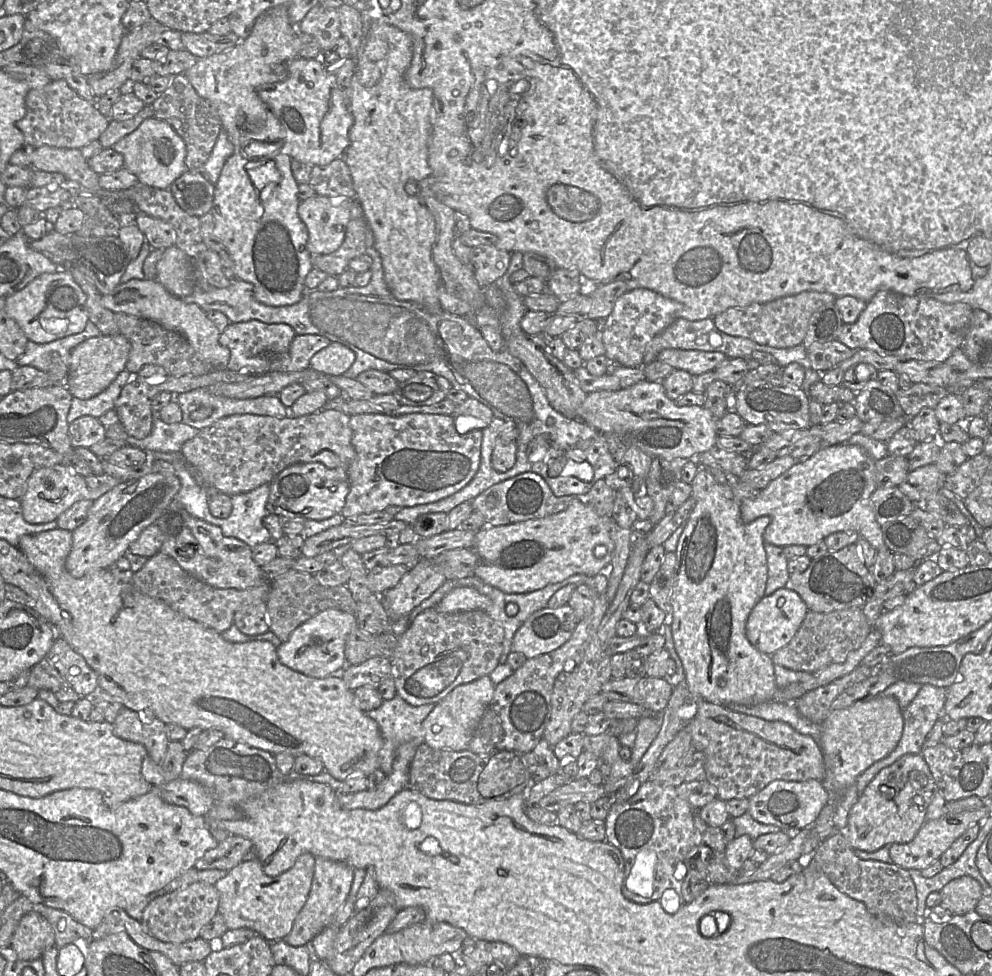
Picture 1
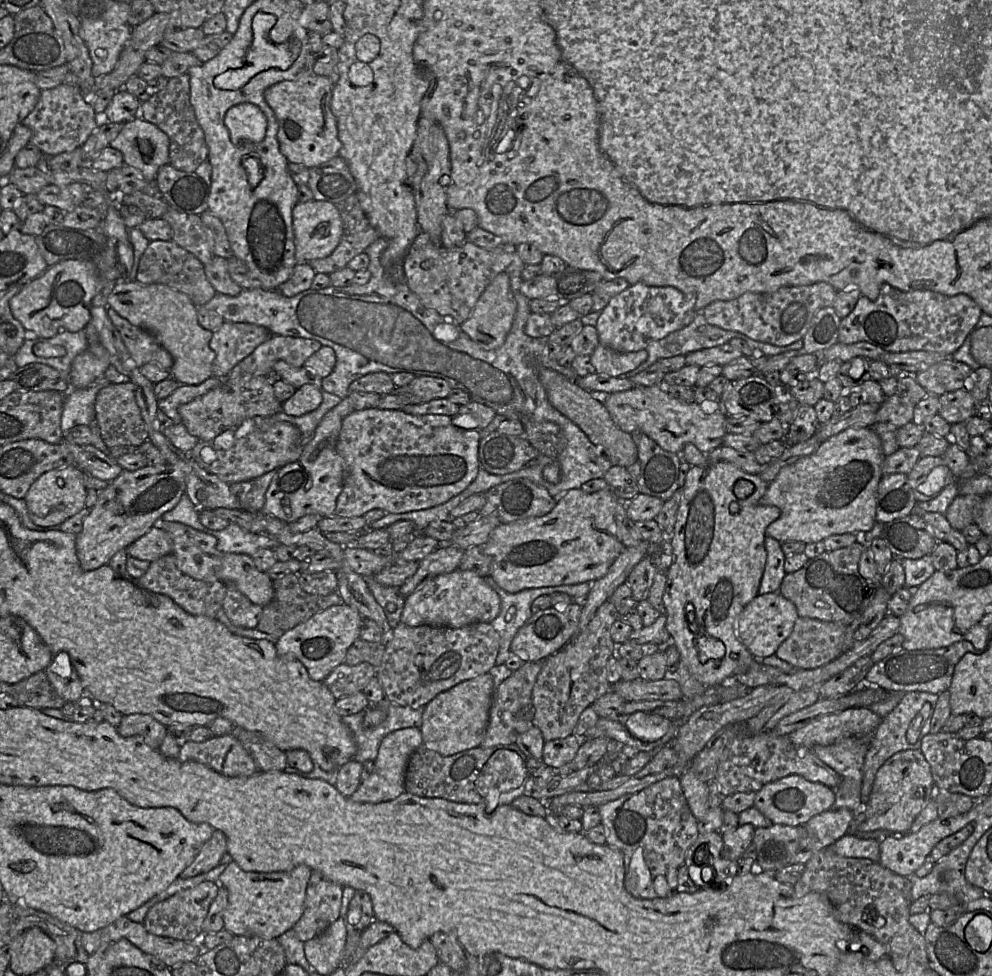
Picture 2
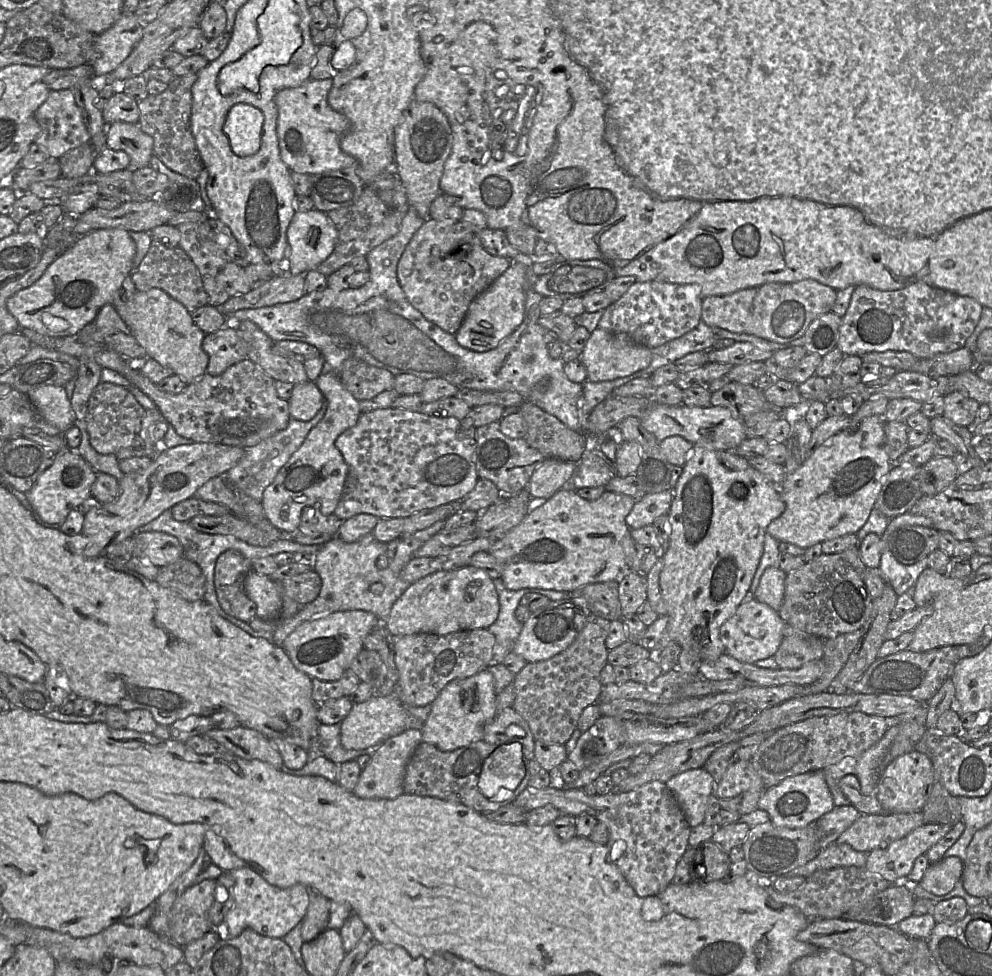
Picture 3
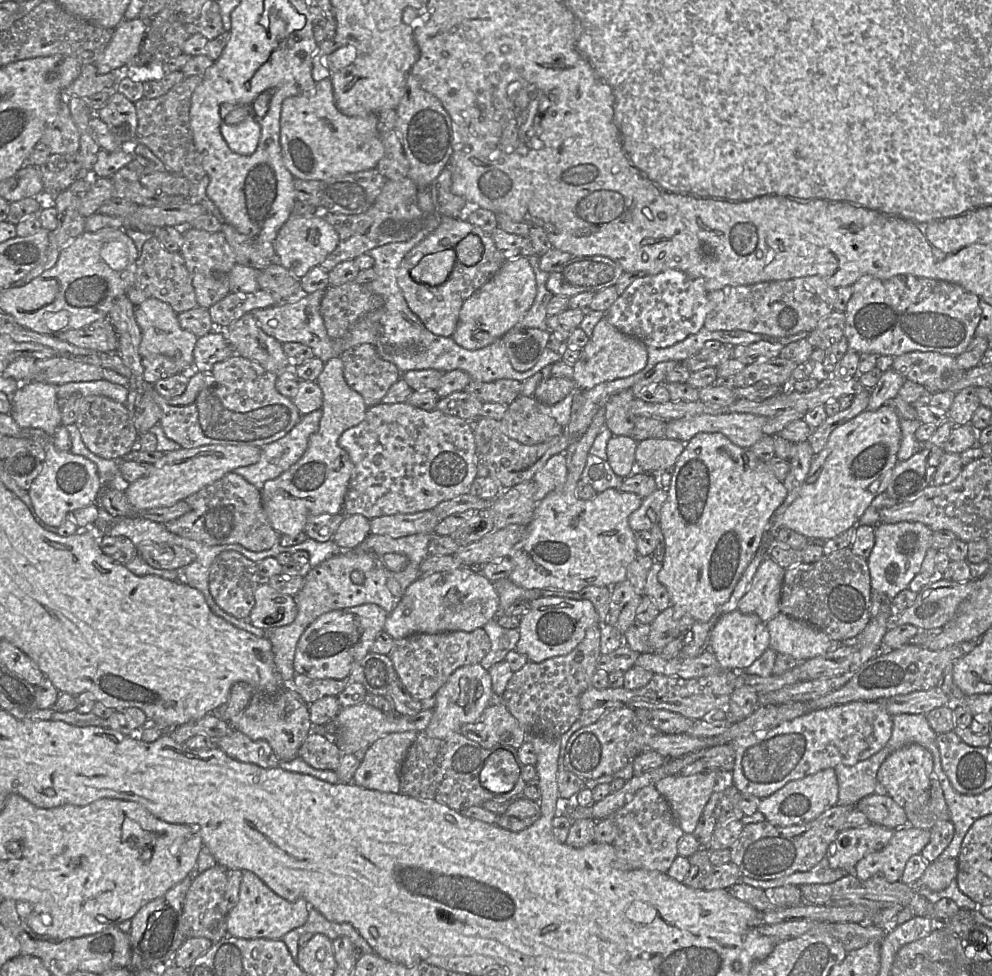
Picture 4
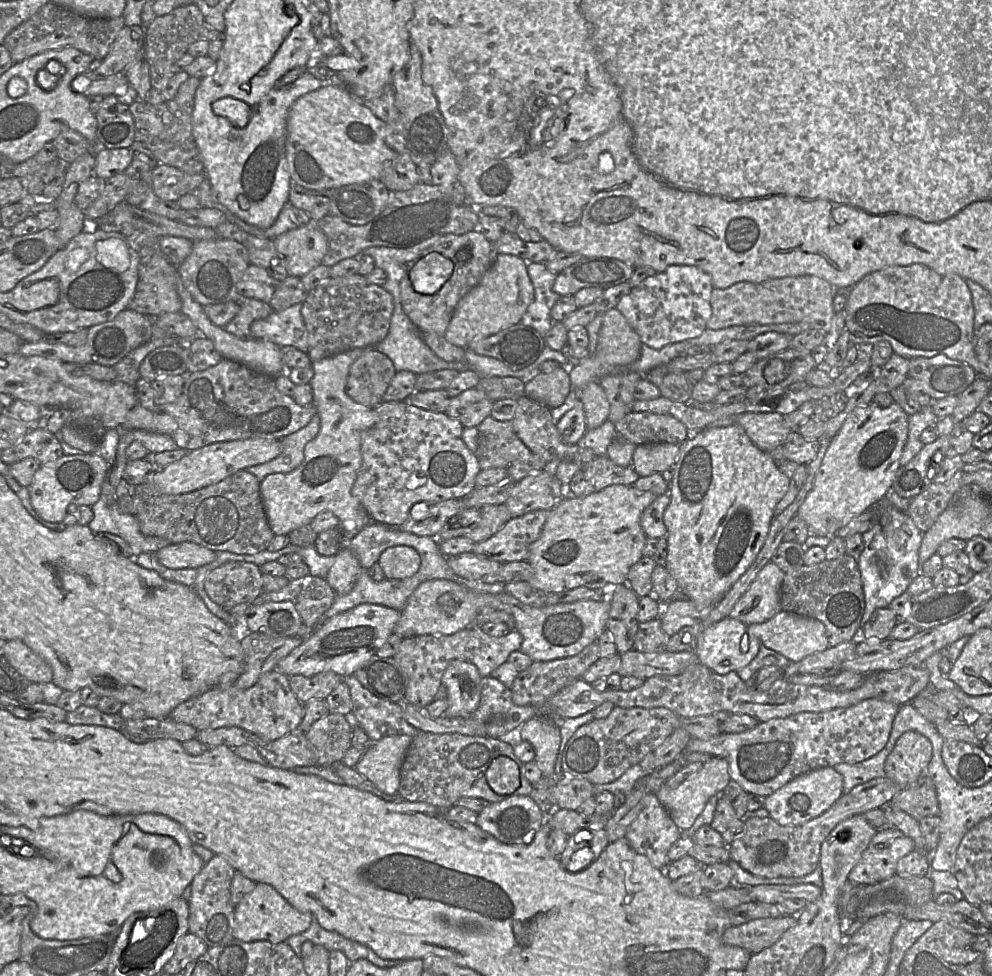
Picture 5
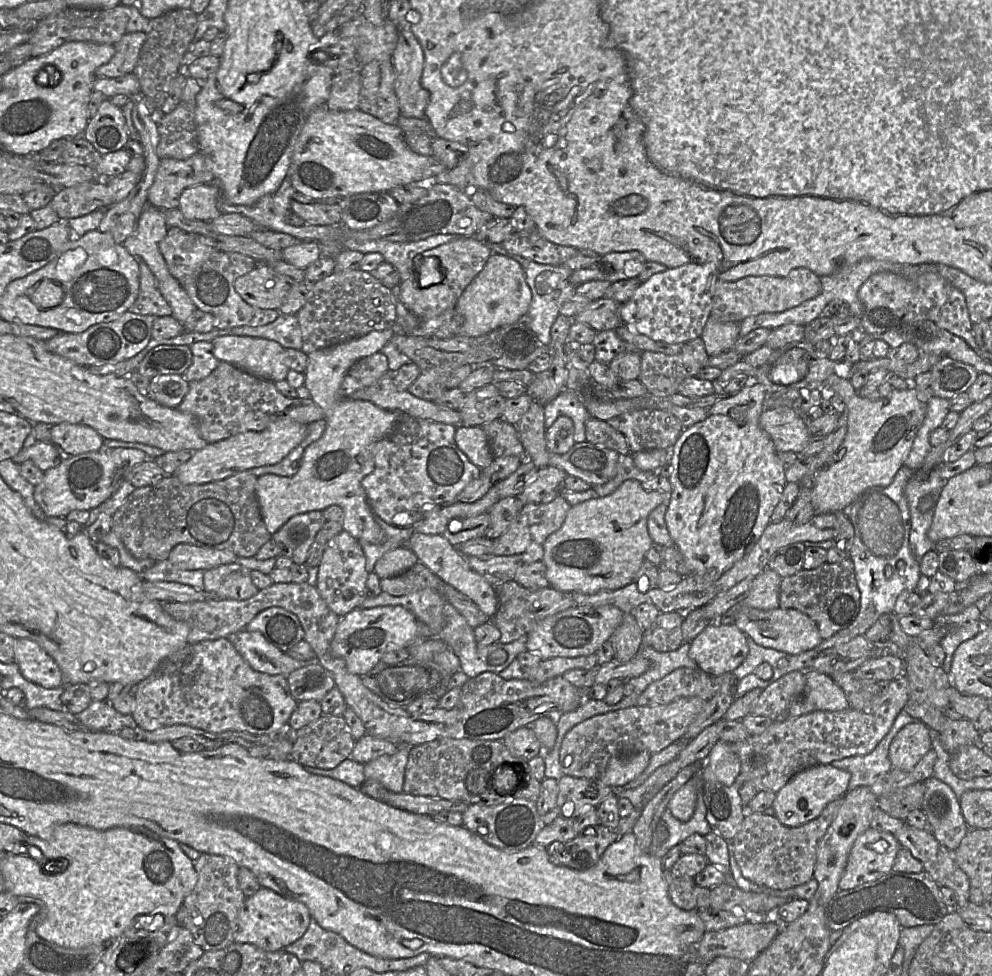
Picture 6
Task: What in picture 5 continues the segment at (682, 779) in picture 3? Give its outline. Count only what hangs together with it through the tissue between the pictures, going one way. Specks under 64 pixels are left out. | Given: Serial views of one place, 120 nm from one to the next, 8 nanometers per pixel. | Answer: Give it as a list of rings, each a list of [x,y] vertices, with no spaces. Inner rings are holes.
[[[712,756],[703,763],[698,771],[688,776],[677,788],[671,789],[664,783],[656,795],[669,812],[676,826],[681,831],[685,831],[693,825],[696,818],[704,810],[709,799],[713,796],[720,796],[730,781],[728,761],[722,757]]]

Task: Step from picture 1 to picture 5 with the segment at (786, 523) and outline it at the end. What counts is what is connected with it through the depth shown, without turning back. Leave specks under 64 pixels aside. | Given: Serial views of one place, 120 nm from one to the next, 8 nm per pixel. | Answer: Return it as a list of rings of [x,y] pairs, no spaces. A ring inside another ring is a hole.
[[[896,402],[888,407],[870,403],[849,414],[831,439],[812,489],[796,514],[806,522],[810,534],[836,536],[840,528],[885,497],[901,466],[900,458],[908,438],[908,419]]]

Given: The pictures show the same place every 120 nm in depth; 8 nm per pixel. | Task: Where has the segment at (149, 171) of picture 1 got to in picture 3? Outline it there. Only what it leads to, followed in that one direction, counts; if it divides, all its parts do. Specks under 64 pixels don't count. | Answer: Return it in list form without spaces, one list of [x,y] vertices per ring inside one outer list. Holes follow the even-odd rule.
[[[115,122],[106,127],[106,146],[124,151],[134,169],[146,167],[153,154],[154,140],[137,123]]]

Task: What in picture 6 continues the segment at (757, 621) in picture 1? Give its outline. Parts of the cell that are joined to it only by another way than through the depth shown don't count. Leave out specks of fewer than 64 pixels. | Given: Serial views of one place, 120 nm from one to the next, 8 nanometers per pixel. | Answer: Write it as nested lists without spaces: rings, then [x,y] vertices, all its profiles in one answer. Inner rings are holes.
[[[710,623],[691,642],[689,657],[712,676],[732,673],[749,652],[747,635],[734,623]]]

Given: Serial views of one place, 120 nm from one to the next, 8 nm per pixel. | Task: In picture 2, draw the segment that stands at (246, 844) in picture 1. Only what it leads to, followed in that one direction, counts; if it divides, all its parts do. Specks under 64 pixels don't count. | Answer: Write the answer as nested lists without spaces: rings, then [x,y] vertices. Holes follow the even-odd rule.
[[[214,830],[211,838],[204,843],[194,861],[181,873],[181,878],[191,878],[206,873],[227,857],[227,838],[220,830]]]

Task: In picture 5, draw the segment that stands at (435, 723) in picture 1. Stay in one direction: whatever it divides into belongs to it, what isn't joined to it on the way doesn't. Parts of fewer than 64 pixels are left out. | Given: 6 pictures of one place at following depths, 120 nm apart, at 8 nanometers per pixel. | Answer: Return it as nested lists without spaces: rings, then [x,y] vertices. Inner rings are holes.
[[[453,660],[442,676],[448,708],[441,717],[472,717],[481,699],[482,676],[470,661]]]

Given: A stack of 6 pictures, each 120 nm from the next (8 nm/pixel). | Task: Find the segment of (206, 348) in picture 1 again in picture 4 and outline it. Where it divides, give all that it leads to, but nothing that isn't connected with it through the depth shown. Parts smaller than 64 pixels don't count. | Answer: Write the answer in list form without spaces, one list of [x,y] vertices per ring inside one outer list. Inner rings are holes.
[[[148,298],[134,308],[134,316],[141,330],[139,354],[141,358],[154,355],[165,355],[180,362],[183,372],[193,369],[193,351],[198,337],[192,332],[181,328],[177,313],[173,308],[156,298]]]

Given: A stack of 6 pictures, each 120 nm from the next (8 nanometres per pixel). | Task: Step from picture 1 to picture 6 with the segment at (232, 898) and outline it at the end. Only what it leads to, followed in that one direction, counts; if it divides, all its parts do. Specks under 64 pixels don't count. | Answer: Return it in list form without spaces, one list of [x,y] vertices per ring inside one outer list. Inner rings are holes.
[[[261,887],[254,895],[245,899],[239,911],[234,942],[251,944],[265,951],[279,951],[303,936],[311,917],[309,909],[302,902]]]

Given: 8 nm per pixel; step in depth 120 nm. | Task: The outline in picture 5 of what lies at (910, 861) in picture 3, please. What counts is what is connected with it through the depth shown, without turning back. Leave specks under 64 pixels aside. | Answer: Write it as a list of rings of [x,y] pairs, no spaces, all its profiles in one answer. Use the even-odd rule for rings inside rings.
[[[881,828],[871,839],[868,847],[863,851],[861,859],[848,875],[848,881],[856,885],[875,884],[896,874],[898,861],[915,850],[912,838],[899,830]]]

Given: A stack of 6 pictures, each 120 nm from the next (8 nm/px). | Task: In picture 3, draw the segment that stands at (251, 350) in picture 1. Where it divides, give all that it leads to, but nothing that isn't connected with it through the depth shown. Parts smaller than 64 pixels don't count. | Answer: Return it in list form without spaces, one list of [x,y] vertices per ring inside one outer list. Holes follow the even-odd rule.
[[[227,325],[220,330],[206,334],[202,348],[208,355],[207,373],[220,375],[231,365],[247,359],[247,347],[236,327]]]

